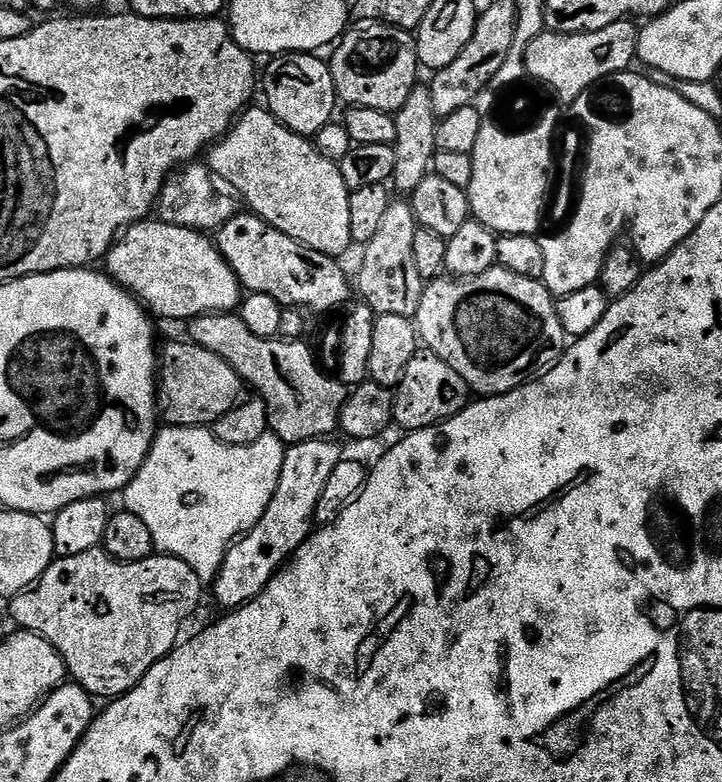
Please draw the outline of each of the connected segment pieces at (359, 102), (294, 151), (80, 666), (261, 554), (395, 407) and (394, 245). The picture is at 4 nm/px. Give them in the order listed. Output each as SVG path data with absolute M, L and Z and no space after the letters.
M368 22L363 26L349 27L331 52L330 67L341 105L366 110L382 110L394 114L406 103L406 98L410 98L410 90L414 90L418 83L418 77L416 77L418 61L413 33L405 32L403 28L396 28L390 23Z
M249 106L240 113L238 119L233 123L232 127L228 129L227 134L215 144L212 145L210 151L207 153L208 160L206 159L207 167L210 169L213 177L225 180L229 184L227 187L231 189L233 193L242 201L244 199L244 204L249 213L258 218L265 220L270 226L274 226L278 230L282 230L282 234L286 234L290 238L294 238L298 242L302 242L306 246L310 246L310 250L318 250L322 254L327 256L334 256L337 258L343 257L343 252L347 248L351 249L353 247L352 239L350 238L350 198L348 197L349 190L346 186L346 182L342 182L342 174L340 173L339 163L335 160L328 160L322 155L319 148L316 147L315 143L307 136L299 136L294 134L290 129L284 128L282 122L278 122L272 117L272 113L268 111L267 107L259 106L260 108L255 108L255 106Z
M99 546L88 549L84 553L53 559L52 565L40 575L40 579L36 581L31 590L22 592L19 596L11 597L12 620L16 623L15 627L17 629L33 632L35 636L41 636L43 640L50 642L50 646L54 646L60 657L64 659L67 675L75 683L81 684L93 698L100 698L100 696L115 698L126 695L134 685L140 683L140 679L150 670L150 666L157 664L161 658L168 655L176 647L181 639L180 627L195 614L196 607L200 604L200 588L202 588L202 581L198 578L198 574L194 574L194 570L190 570L190 566L186 566L186 562L182 562L178 558L153 554L147 556L142 562L123 564L114 559L113 556L109 556L103 547Z
M328 438L307 440L291 445L285 451L282 478L278 490L274 490L274 498L270 498L270 506L266 506L266 514L262 514L260 521L228 549L215 578L216 600L224 610L235 610L249 604L292 559L302 542L312 535L322 486L326 486L326 478L330 478L334 466L338 466L342 458L339 446L332 442Z
M427 350L417 351L416 357L406 366L406 374L402 382L394 389L392 397L392 418L395 427L404 429L405 433L417 432L449 420L454 414L462 411L469 403L470 393L466 382L442 358Z
M396 198L386 210L378 234L363 245L364 257L360 260L360 273L354 276L354 284L360 287L359 299L368 304L377 316L398 314L398 318L415 317L418 302L422 302L426 281L414 267L414 234L417 227L411 203L407 199Z

